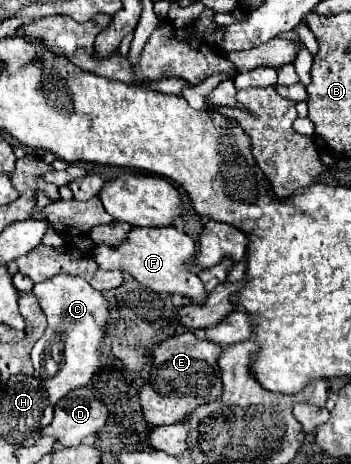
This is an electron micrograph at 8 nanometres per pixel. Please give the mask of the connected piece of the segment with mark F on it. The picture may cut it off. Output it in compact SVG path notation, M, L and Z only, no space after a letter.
M162 226L162 228L132 228L128 238L114 246L100 244L94 248L94 260L104 270L124 270L134 280L138 280L142 286L154 290L154 292L176 292L182 296L192 298L194 302L206 300L206 290L198 278L196 272L188 272L186 264L190 258L194 258L194 240L186 234L176 230L174 226Z

